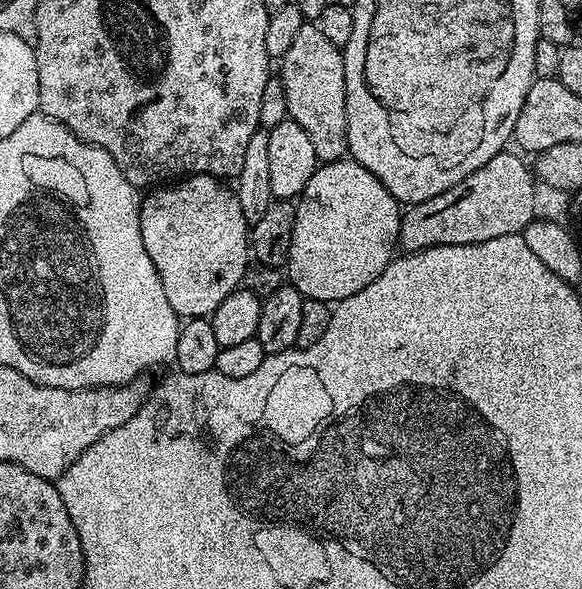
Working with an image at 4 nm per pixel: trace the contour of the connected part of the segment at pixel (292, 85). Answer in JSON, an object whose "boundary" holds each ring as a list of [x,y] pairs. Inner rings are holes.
{"boundary":[[[304,24],[297,32],[289,52],[281,59],[281,77],[285,88],[285,104],[290,121],[301,124],[309,140],[313,140],[313,152],[320,163],[337,162],[348,157],[347,153],[347,117],[345,116],[345,64],[340,47],[328,40],[318,24]]]}

